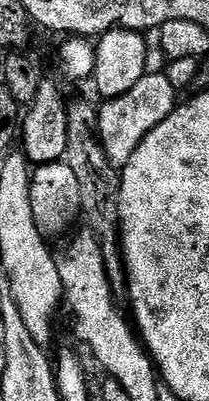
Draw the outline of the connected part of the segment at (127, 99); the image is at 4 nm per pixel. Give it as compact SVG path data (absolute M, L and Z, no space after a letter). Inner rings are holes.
M151 71L125 95L104 100L103 106L98 106L99 138L109 163L113 163L115 169L122 170L123 166L129 163L129 159L133 159L133 151L137 151L145 135L149 135L153 127L157 127L177 108L175 97L177 91L173 83L169 83L166 72Z

